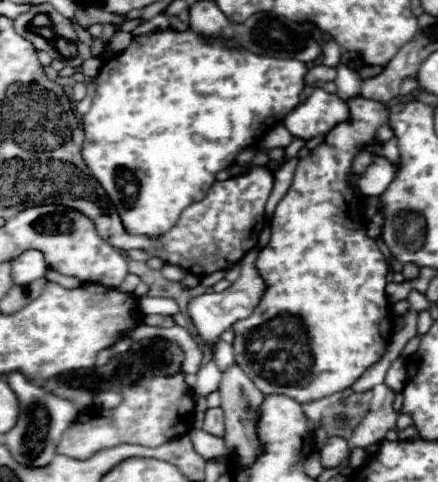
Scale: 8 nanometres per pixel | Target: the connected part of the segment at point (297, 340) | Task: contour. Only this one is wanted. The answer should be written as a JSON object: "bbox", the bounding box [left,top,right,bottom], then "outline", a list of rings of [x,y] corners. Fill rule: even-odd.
{"bbox":[233,98,393,402],"outline":[[[353,98],[349,100],[349,108],[351,108],[351,122],[341,122],[337,124],[333,130],[327,132],[325,142],[321,146],[317,146],[309,156],[299,160],[299,166],[295,170],[293,176],[293,184],[289,188],[289,192],[285,194],[285,198],[277,204],[273,220],[271,220],[271,240],[269,244],[259,252],[257,258],[257,268],[261,272],[261,276],[267,280],[267,292],[263,296],[263,300],[259,302],[257,310],[253,312],[253,316],[239,320],[233,324],[233,332],[235,332],[235,340],[233,340],[233,350],[235,350],[235,362],[243,368],[243,372],[255,382],[255,386],[263,392],[263,394],[285,394],[297,402],[311,402],[311,400],[319,400],[325,396],[331,396],[335,392],[341,392],[345,388],[351,388],[353,382],[365,372],[369,370],[375,362],[381,360],[381,356],[387,350],[387,340],[391,336],[391,328],[393,328],[393,320],[391,320],[391,310],[389,310],[389,302],[385,296],[385,284],[387,284],[387,260],[383,256],[383,252],[379,250],[377,242],[371,240],[365,234],[365,220],[363,220],[363,212],[361,212],[361,194],[355,188],[357,176],[351,176],[351,162],[353,158],[359,154],[361,146],[365,144],[373,144],[375,142],[375,132],[379,126],[383,126],[387,122],[387,106],[375,100],[367,100],[367,98]]]}

